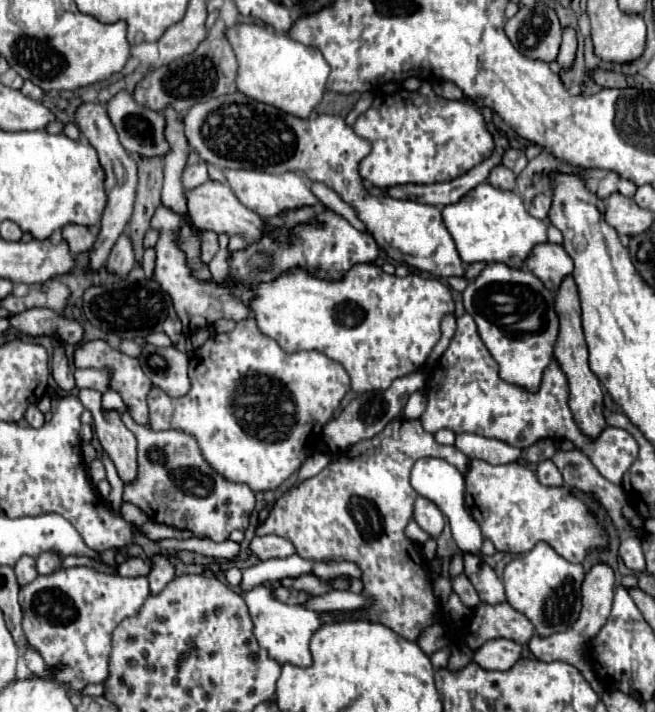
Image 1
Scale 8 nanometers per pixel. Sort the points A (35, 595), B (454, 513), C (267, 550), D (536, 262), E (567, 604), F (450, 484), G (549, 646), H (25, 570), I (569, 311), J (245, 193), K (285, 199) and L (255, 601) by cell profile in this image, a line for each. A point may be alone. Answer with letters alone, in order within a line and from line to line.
A
B F
C
D
E
G
H
I
J K
L

